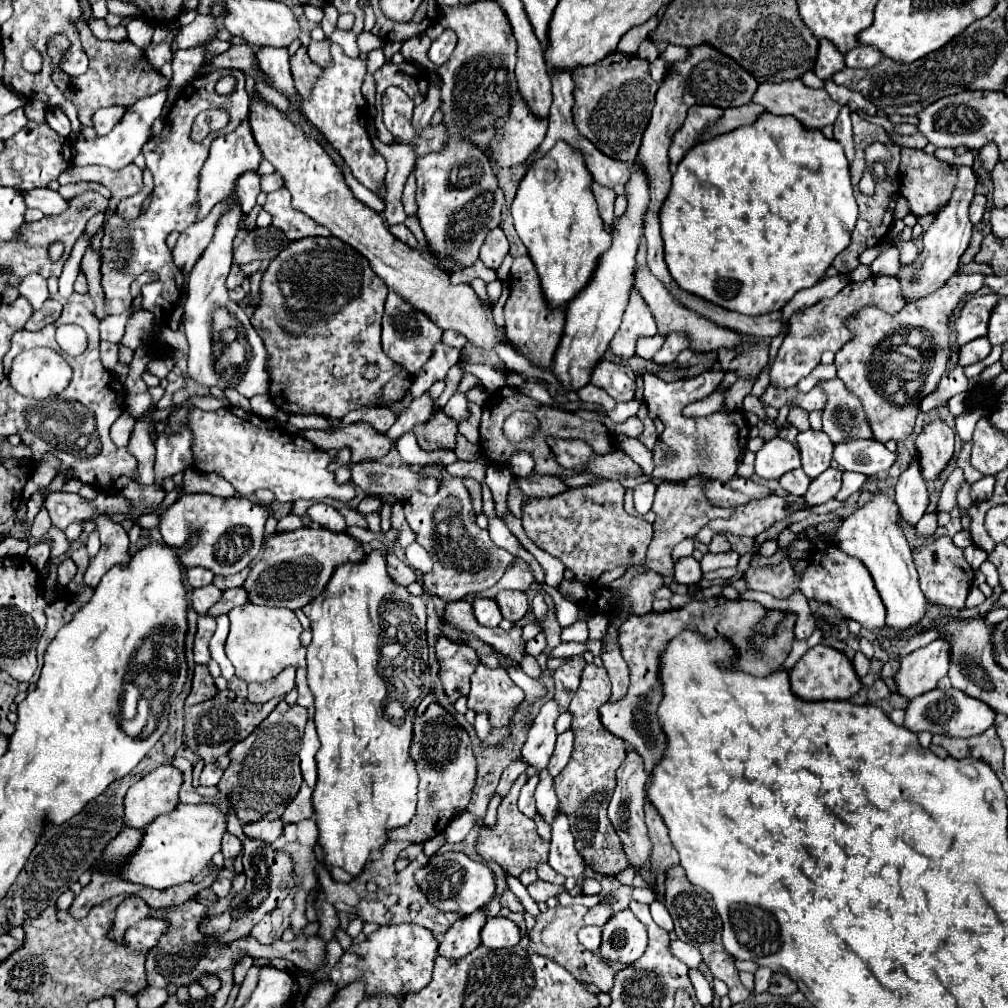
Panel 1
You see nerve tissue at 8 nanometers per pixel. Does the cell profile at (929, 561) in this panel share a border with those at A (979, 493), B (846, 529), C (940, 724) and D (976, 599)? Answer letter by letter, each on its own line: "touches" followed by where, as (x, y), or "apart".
A: apart
B: touches (918, 577)
C: apart
D: touches (966, 596)

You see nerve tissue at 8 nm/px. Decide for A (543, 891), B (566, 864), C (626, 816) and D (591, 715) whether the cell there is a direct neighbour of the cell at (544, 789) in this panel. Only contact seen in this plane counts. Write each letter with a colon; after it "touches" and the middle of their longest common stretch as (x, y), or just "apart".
A: apart
B: touches (554, 817)
C: apart
D: touches (555, 793)

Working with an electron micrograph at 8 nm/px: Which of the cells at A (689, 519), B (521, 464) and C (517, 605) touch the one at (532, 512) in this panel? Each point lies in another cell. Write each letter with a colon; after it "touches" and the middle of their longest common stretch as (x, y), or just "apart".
A: touches (649, 545)
B: apart
C: apart

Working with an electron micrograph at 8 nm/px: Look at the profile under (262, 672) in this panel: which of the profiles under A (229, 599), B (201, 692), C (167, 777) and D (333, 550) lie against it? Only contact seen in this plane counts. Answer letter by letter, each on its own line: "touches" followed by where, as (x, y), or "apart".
A: touches (237, 606)
B: apart
C: apart
D: touches (272, 606)

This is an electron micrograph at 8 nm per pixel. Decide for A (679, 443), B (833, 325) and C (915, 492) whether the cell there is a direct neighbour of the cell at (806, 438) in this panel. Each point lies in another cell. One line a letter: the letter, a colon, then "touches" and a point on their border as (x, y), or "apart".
A: apart
B: apart
C: apart

